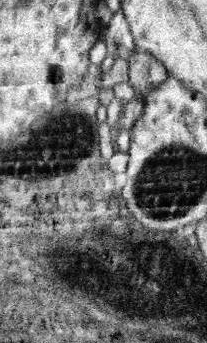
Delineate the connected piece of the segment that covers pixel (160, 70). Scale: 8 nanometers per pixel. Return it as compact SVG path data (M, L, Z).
M136 52L130 60L130 82L137 95L146 96L152 87L161 85L170 73L166 66L147 52Z

